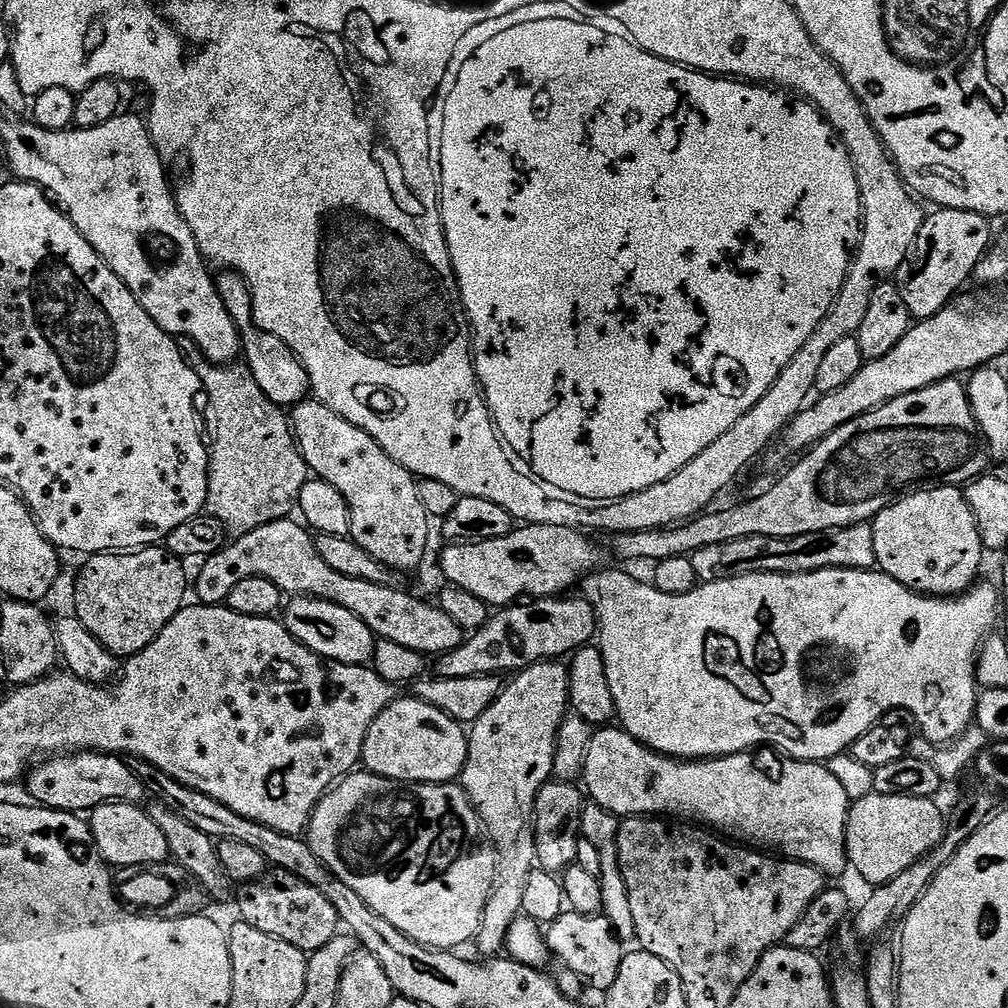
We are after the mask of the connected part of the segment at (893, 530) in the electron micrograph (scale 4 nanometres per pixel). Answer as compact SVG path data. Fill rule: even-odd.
M924 486L904 495L908 494L901 500L893 499L890 507L883 508L871 521L879 571L902 582L911 592L955 598L972 587L986 557L974 514L956 486Z

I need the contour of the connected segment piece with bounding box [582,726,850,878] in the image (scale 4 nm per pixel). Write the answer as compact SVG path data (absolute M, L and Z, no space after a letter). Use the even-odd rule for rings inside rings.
M604 726L592 733L592 741L585 752L582 784L584 782L591 803L610 810L615 816L679 818L684 822L695 822L741 845L800 860L832 878L842 875L844 868L846 872L849 867L844 839L850 795L843 782L828 768L831 767L820 762L794 760L776 750L749 750L707 760L679 761L638 743L623 727Z

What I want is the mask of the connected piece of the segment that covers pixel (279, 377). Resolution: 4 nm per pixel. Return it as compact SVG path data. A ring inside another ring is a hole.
M224 270L219 274L215 277L216 289L239 331L242 360L250 370L250 374L254 374L254 382L258 382L262 394L266 394L266 398L270 398L270 402L279 404L285 410L291 409L297 404L303 404L305 400L309 399L310 389L308 375L302 362L292 353L290 346L286 346L286 342L282 342L282 338L274 338L274 334L266 334L266 330L262 330L254 322L252 291L249 290L243 276L231 270Z

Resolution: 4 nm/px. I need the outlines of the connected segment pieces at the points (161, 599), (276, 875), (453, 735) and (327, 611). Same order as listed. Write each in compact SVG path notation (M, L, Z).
M149 546L139 550L128 550L123 554L116 552L101 552L92 554L87 557L88 560L84 564L84 569L80 572L80 577L76 580L76 608L74 614L82 622L82 626L86 626L86 630L90 630L90 634L94 634L94 638L98 638L98 642L102 642L102 646L106 646L106 650L110 650L117 658L127 658L138 654L142 650L146 650L146 646L150 646L150 642L154 642L154 638L158 638L158 634L162 634L162 630L166 626L166 622L170 622L170 618L174 618L174 614L178 614L180 609L185 607L186 600L184 595L190 592L190 572L186 567L185 561L179 556L173 556L164 546Z
M272 868L257 880L241 883L239 888L236 904L243 923L262 930L262 934L282 938L282 942L290 942L290 946L306 954L317 952L341 931L340 915L332 903L310 882L302 882L302 878L286 870Z
M397 698L374 718L374 726L366 734L362 764L367 771L385 776L391 780L402 780L418 784L447 784L455 781L463 773L466 754L468 753L468 738L465 729L452 720L442 710L427 704L425 700Z
M292 596L289 601L289 604L287 601L282 608L282 623L284 629L295 640L305 644L314 654L318 654L334 664L371 665L377 637L372 635L370 626L366 626L366 622L362 622L362 618L358 618L358 614L350 614L350 610L346 610L329 600L319 600L317 596Z

